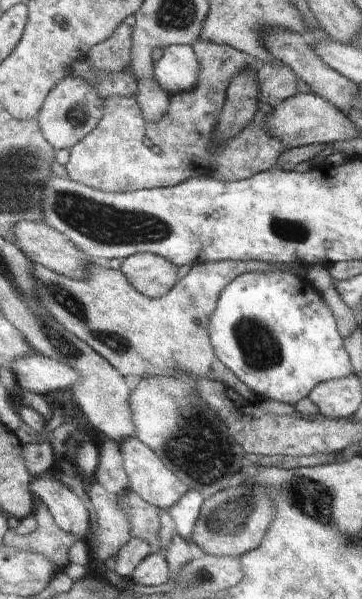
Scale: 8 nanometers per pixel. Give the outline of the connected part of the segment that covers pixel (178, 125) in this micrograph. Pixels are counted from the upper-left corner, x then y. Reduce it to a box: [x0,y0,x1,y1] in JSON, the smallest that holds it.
[65,40,287,193]

